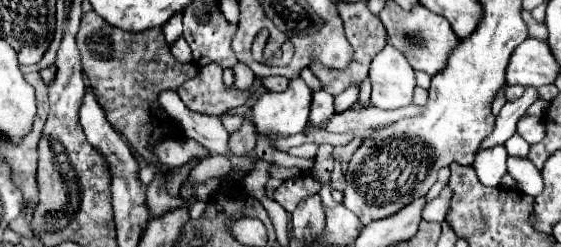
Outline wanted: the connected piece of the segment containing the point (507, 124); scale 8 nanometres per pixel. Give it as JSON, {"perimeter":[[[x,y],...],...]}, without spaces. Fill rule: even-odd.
{"perimeter":[[[527,88],[525,94],[515,100],[515,102],[507,102],[501,112],[497,114],[497,120],[495,120],[495,130],[481,142],[479,149],[485,150],[485,148],[493,148],[493,146],[501,146],[505,144],[513,134],[515,134],[515,124],[521,116],[525,116],[527,108],[537,100],[537,92],[535,88]]]}

